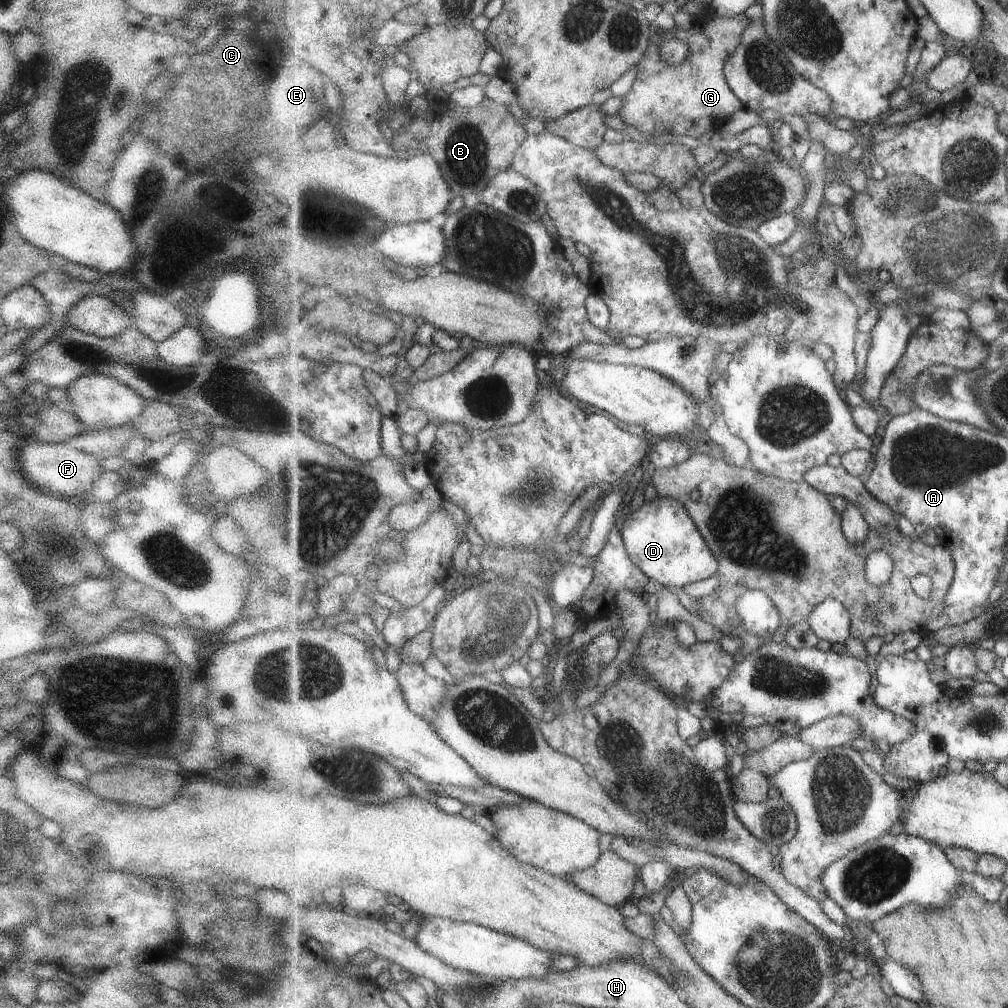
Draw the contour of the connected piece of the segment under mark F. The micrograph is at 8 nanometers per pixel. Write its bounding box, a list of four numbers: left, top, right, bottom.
[18,443,104,497]

